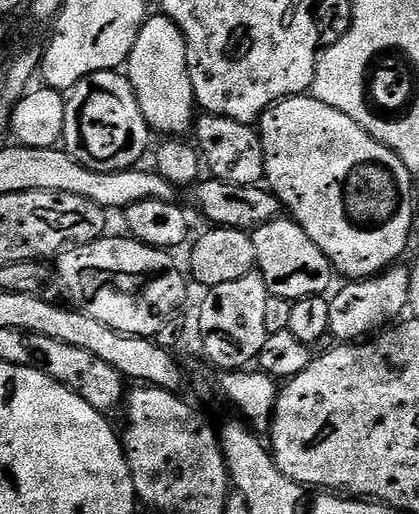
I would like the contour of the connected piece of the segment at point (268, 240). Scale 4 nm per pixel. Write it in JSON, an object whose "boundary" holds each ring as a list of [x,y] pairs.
{"boundary":[[[279,215],[258,226],[252,236],[256,247],[256,269],[261,273],[270,296],[293,303],[305,297],[320,297],[331,292],[330,284],[336,278],[335,267],[297,221]]]}

